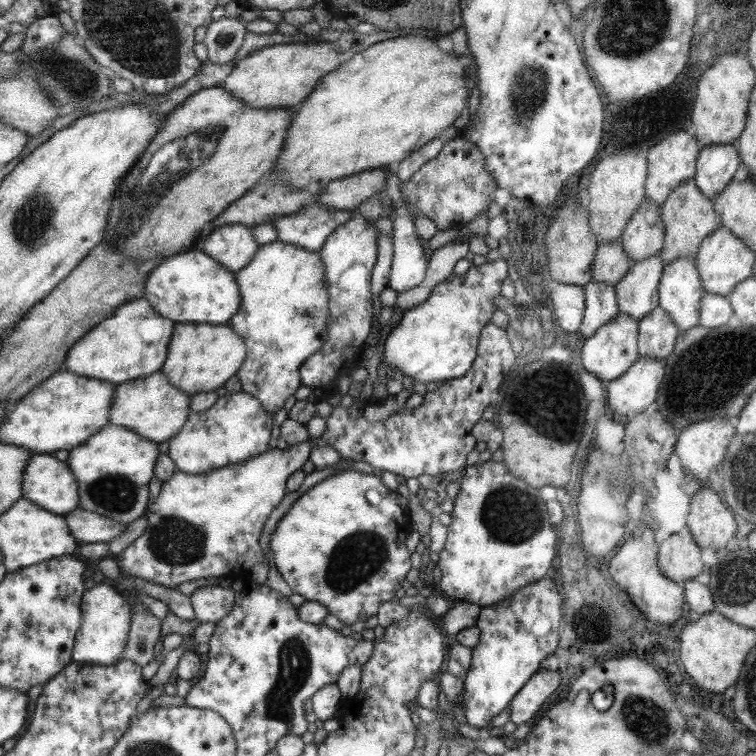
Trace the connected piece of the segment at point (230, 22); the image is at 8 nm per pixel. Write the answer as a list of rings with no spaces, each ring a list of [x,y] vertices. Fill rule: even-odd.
[[[217,17],[214,23],[207,25],[202,40],[207,60],[216,65],[231,62],[242,45],[245,33],[245,23],[238,18]]]

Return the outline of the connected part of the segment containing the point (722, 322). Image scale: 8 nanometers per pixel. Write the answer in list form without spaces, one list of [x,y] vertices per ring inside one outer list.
[[[715,293],[702,295],[698,326],[703,328],[723,328],[723,326],[727,326],[733,321],[733,310],[725,296],[719,296]]]

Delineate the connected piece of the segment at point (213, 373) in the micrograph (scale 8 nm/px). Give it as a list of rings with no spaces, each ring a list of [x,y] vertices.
[[[179,322],[174,323],[166,362],[159,371],[175,388],[190,395],[215,391],[237,374],[247,354],[245,341],[227,324]]]

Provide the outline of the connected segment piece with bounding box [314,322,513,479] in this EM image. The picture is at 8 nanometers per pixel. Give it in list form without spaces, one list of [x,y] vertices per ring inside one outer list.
[[[487,323],[479,335],[478,359],[474,360],[474,367],[466,375],[459,378],[441,381],[433,391],[426,391],[422,402],[415,408],[400,408],[379,423],[368,423],[363,416],[351,420],[345,407],[335,406],[326,420],[326,430],[317,438],[330,444],[341,456],[357,462],[367,462],[377,470],[387,470],[403,478],[417,478],[421,474],[437,476],[439,474],[457,471],[465,468],[465,456],[475,446],[473,429],[481,418],[481,412],[489,406],[491,394],[497,390],[503,378],[503,370],[512,368],[513,350],[509,346],[509,338],[498,325]]]

